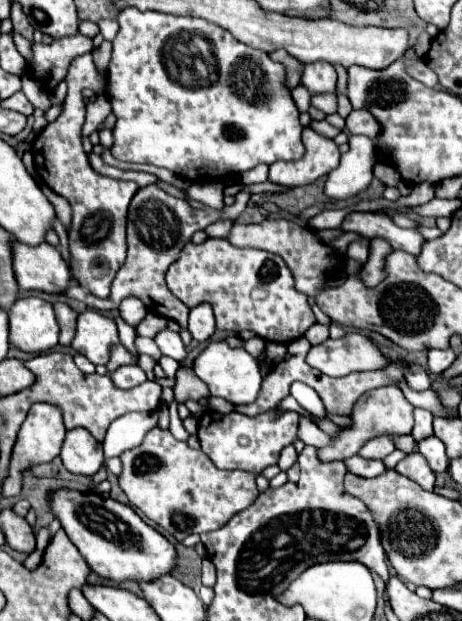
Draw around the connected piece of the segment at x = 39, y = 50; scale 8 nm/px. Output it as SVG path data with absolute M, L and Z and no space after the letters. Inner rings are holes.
M75 34L69 38L53 40L51 46L47 44L33 44L33 62L31 72L35 72L35 78L41 84L47 84L51 80L51 90L65 78L69 62L85 52L93 50L93 38Z

